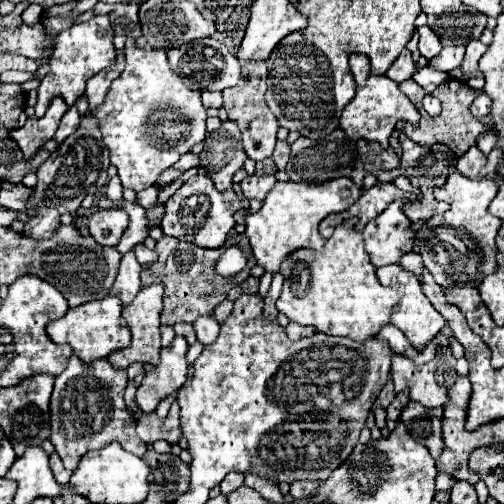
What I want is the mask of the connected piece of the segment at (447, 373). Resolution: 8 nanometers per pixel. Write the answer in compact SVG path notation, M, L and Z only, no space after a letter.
M446 348L446 350L438 350L436 358L430 360L428 364L424 366L416 366L410 358L404 358L400 354L394 354L392 356L392 382L394 382L394 392L402 392L402 390L408 390L410 392L410 400L412 402L418 402L426 408L438 408L438 406L444 406L448 402L448 388L456 382L458 374L454 370L456 366L456 358L452 356L452 352Z

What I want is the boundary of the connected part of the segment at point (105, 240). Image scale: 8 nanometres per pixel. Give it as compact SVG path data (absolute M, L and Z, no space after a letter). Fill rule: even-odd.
M122 208L98 210L90 216L88 230L100 246L116 246L122 232L128 228L128 214Z

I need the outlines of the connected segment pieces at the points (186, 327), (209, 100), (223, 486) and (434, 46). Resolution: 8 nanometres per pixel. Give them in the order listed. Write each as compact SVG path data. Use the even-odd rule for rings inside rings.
M180 322L180 324L174 324L174 332L176 332L176 336L182 336L182 338L186 338L186 342L188 342L188 344L194 344L194 342L196 342L194 328L192 328L190 324L184 324L184 322Z
M202 92L202 104L206 108L222 108L222 94L220 92Z
M230 472L222 482L220 482L220 490L222 494L232 494L232 490L240 488L244 484L244 474L240 472Z
M428 26L418 28L418 34L420 34L420 42L418 42L420 54L422 54L426 60L432 60L434 56L438 56L438 52L442 50L442 44L440 44L438 36L436 36Z

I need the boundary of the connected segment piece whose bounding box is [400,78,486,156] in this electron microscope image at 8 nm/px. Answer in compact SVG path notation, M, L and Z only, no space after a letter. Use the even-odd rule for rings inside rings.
M410 78L406 82L400 84L400 90L414 102L414 106L418 108L418 112L422 114L420 122L416 126L408 126L404 128L404 134L416 142L416 144L422 144L422 146L430 146L430 144L446 144L450 146L450 150L456 154L456 156L462 156L464 152L468 152L468 148L472 144L476 144L476 138L486 132L486 128L482 126L482 122L478 118L474 118L470 114L470 104L472 104L472 91L475 91L464 81L456 80L456 78L448 78L446 82L442 82L436 90L434 90L434 96L442 102L442 114L436 116L436 118L430 118L426 114L426 110L422 108L422 98L424 98L424 90Z

